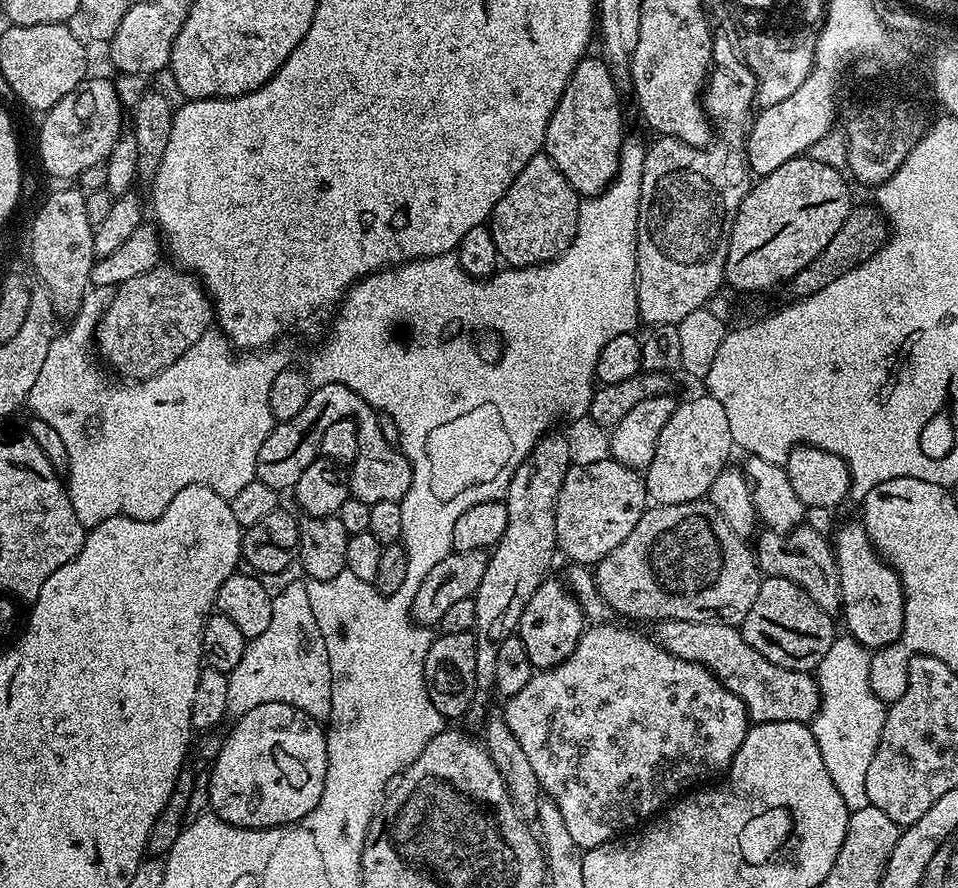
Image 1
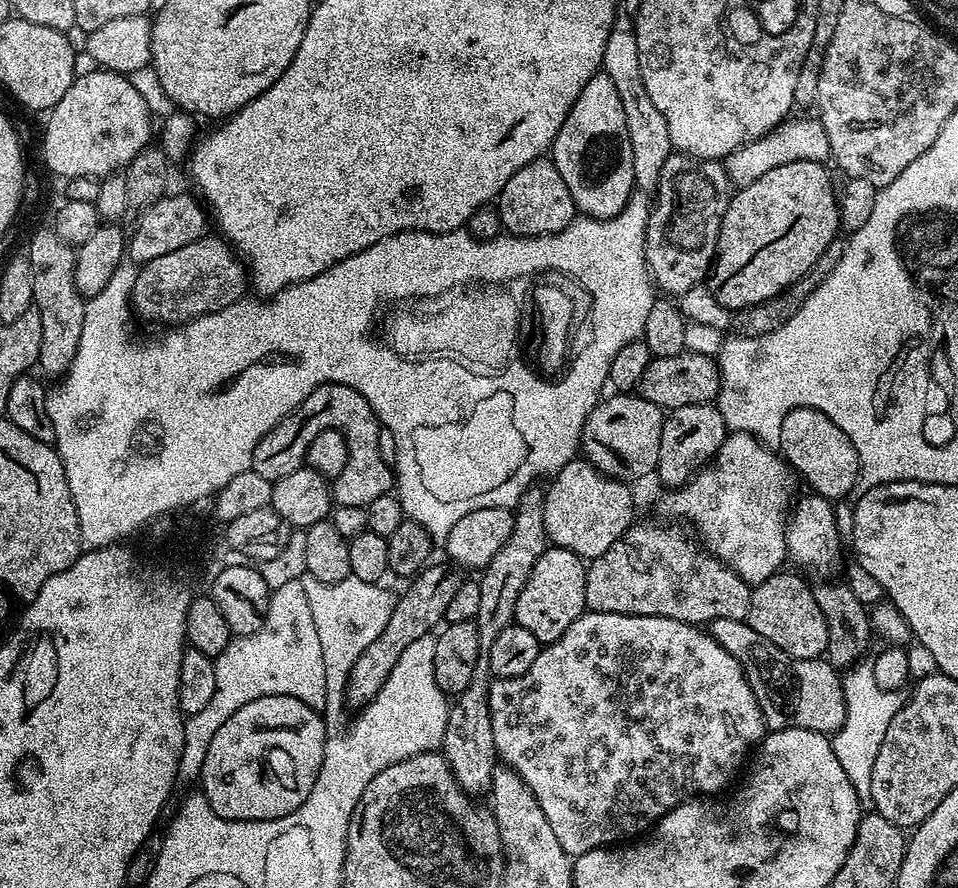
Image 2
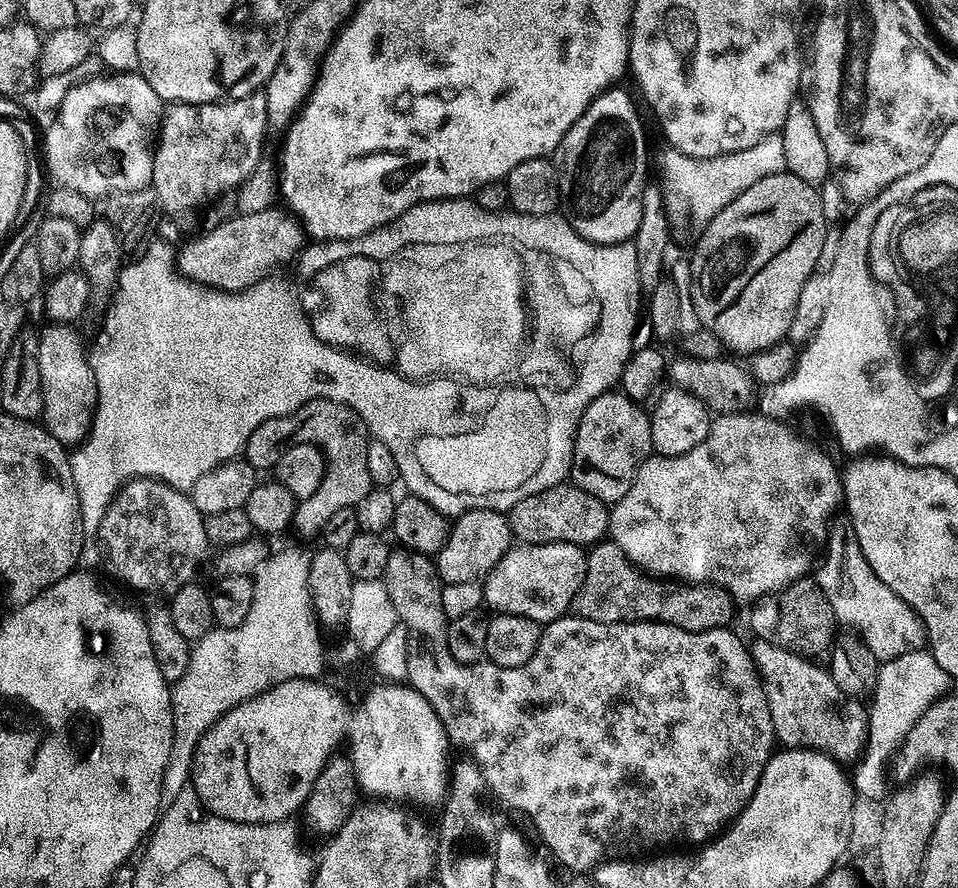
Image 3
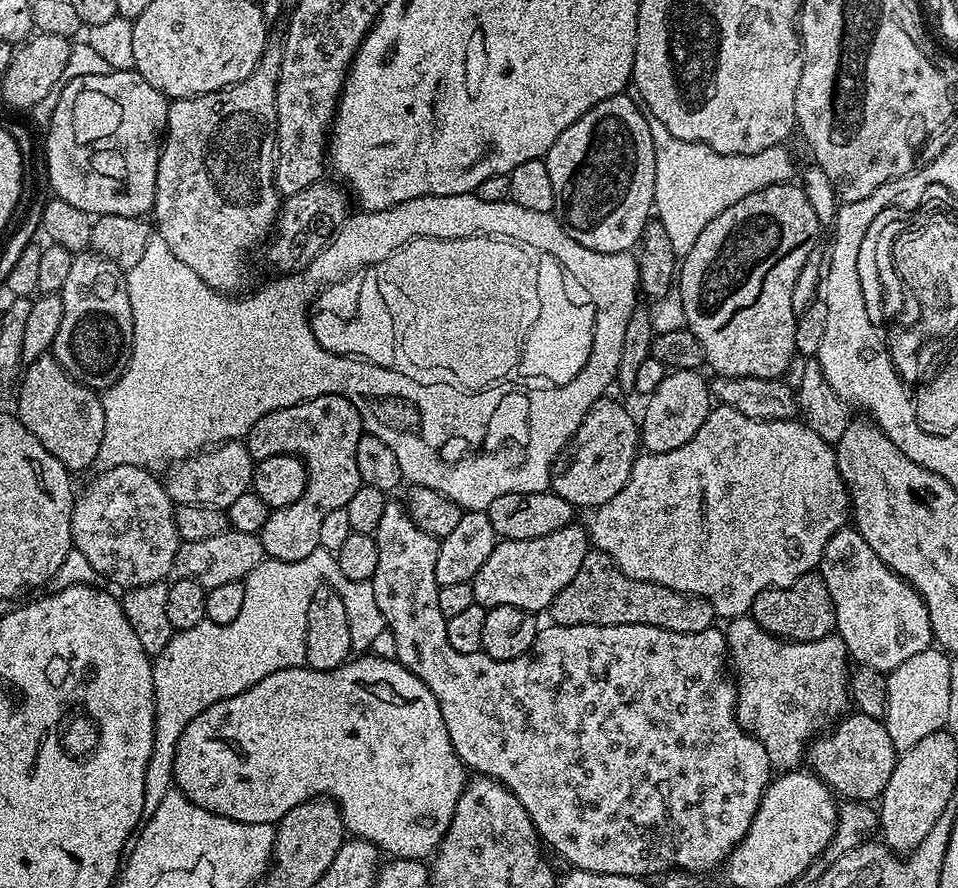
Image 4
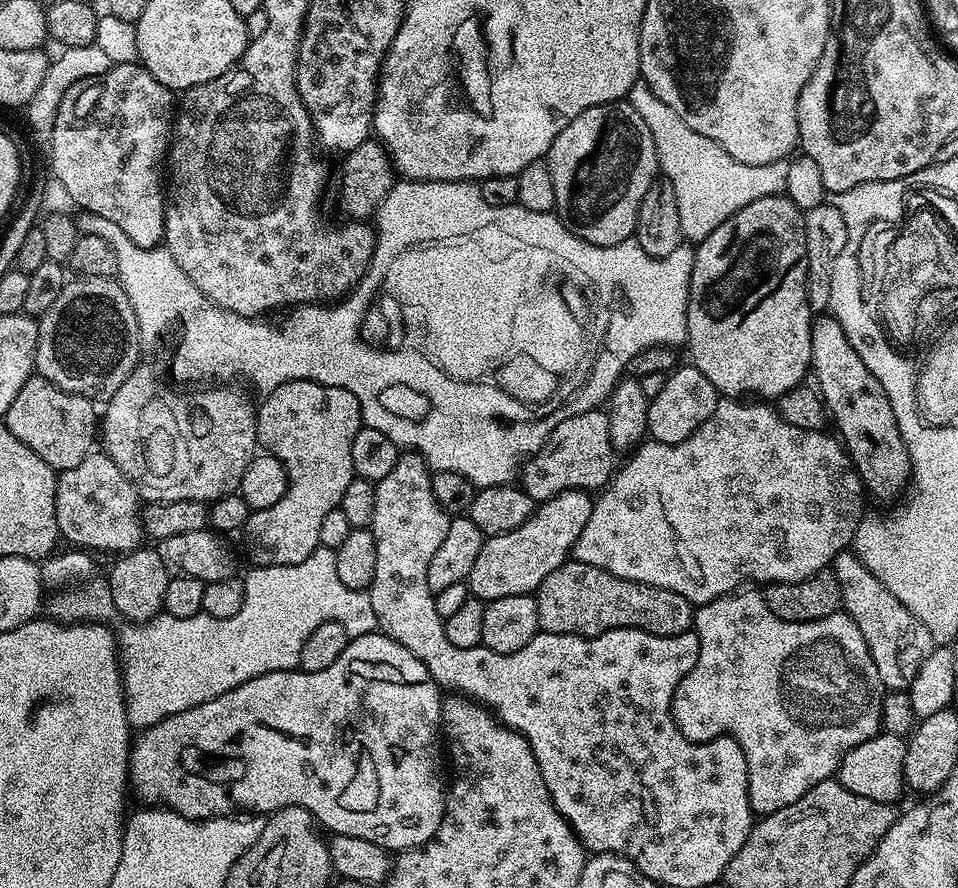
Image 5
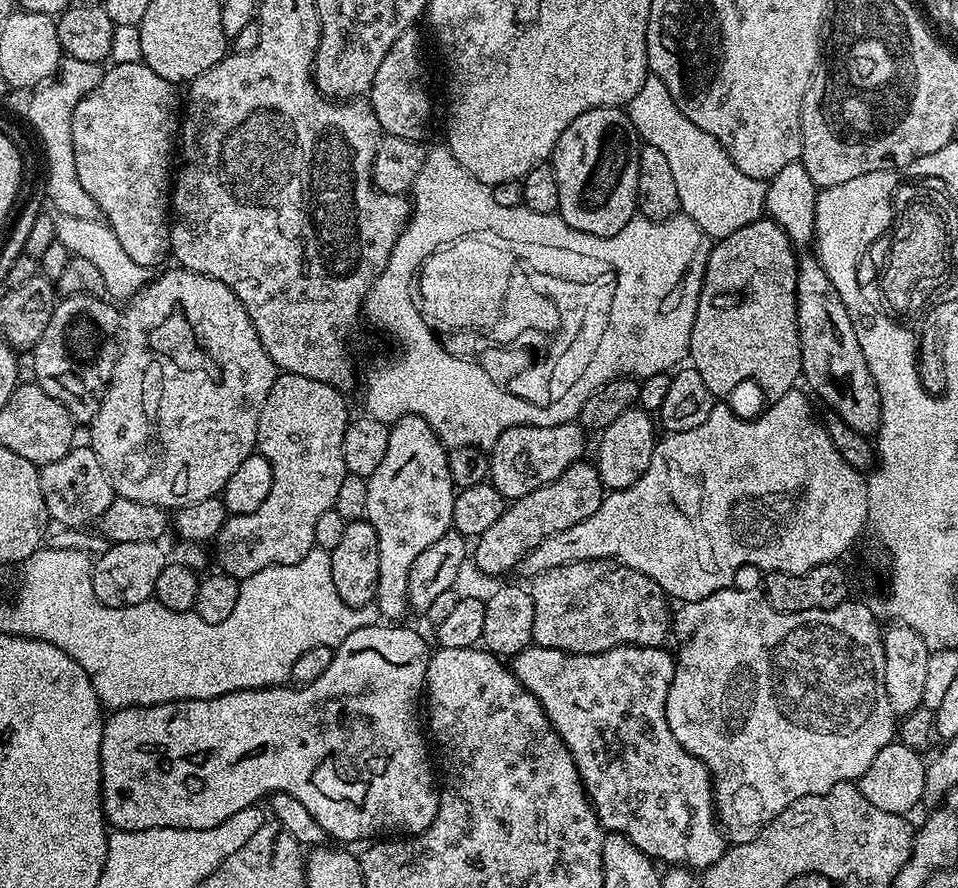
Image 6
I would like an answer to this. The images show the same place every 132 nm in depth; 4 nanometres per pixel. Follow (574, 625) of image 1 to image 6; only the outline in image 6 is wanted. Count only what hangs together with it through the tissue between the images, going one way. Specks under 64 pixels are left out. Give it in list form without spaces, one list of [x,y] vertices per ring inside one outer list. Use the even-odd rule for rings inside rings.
[[[577,462],[571,464],[554,482],[526,494],[522,498],[511,501],[505,507],[502,518],[486,530],[475,541],[476,544],[476,568],[485,572],[488,576],[500,576],[517,567],[534,546],[538,546],[550,534],[558,534],[562,530],[570,530],[570,526],[578,526],[586,518],[598,510],[598,506],[604,501],[606,489],[595,463]]]

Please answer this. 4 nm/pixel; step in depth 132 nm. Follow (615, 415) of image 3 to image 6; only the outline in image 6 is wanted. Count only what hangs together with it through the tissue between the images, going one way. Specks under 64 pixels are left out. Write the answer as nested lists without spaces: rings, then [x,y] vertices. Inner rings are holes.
[[[569,422],[554,426],[510,426],[500,433],[498,442],[490,449],[488,456],[488,474],[490,482],[502,495],[505,501],[511,502],[554,482],[571,464],[577,463],[584,452],[586,433],[579,423]]]

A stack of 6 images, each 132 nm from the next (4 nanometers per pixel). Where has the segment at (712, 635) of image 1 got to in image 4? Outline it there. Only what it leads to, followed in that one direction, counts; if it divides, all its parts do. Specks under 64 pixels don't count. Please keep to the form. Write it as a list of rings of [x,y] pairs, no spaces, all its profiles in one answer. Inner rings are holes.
[[[857,711],[837,720],[827,735],[817,735],[806,748],[807,763],[812,763],[809,764],[811,771],[845,801],[879,801],[886,790],[886,782],[890,782],[890,774],[894,774],[897,755],[883,719],[875,720]]]

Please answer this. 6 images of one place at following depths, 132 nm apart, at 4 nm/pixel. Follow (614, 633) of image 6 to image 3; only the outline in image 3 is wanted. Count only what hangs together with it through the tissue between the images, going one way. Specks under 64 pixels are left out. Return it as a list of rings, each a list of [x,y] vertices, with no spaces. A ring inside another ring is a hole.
[[[601,542],[587,553],[586,578],[576,595],[575,611],[594,622],[626,624],[633,620],[654,620],[691,632],[729,627],[738,608],[727,588],[715,582],[677,582],[637,567],[611,542]]]

